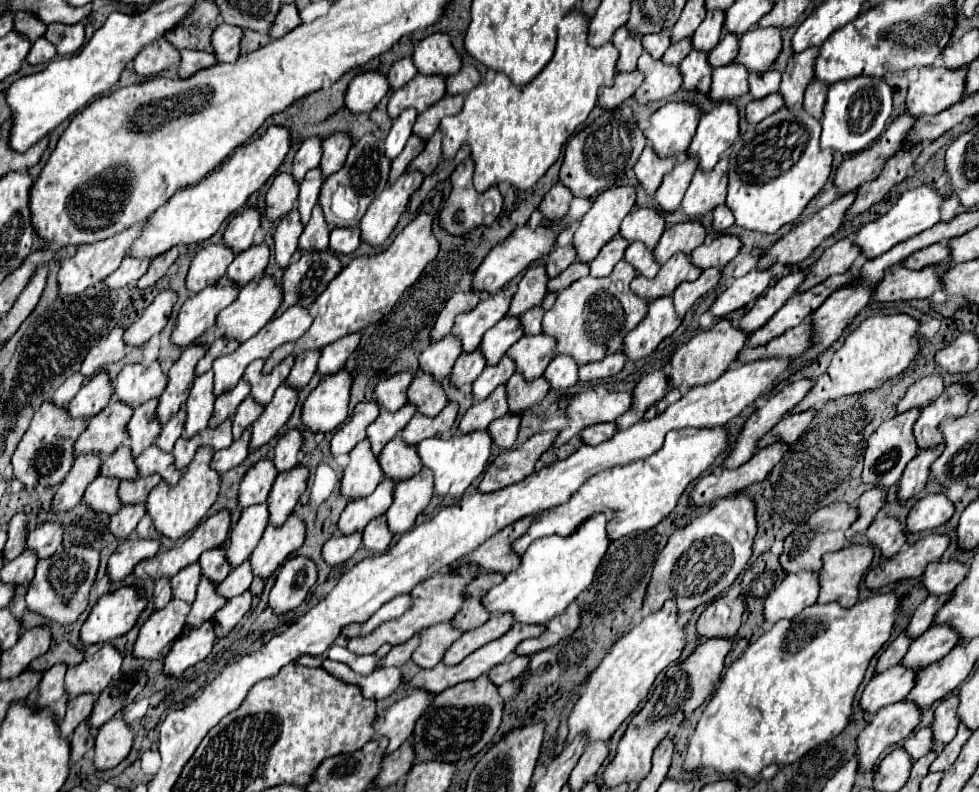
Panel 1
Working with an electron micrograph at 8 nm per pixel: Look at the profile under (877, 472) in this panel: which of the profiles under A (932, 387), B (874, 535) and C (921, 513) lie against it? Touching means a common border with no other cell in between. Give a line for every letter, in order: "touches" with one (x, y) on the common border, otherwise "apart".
A: touches (906, 410)
B: apart
C: apart

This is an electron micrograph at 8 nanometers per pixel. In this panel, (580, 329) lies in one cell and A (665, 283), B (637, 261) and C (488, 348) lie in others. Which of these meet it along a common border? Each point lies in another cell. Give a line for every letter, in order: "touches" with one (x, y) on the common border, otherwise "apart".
A: touches (635, 293)
B: touches (631, 265)
C: apart

